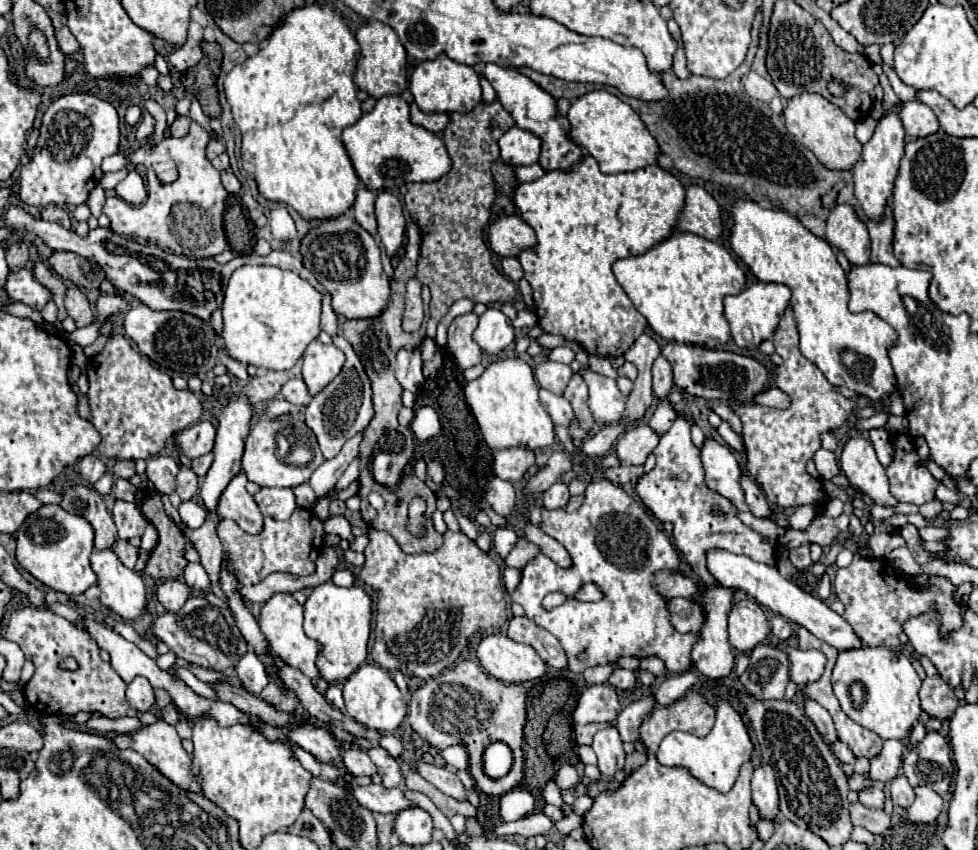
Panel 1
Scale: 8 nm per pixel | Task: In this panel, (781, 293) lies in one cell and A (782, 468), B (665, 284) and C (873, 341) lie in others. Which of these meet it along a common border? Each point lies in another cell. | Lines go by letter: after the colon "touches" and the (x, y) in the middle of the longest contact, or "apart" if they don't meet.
A: touches (778, 321)
B: touches (724, 311)
C: touches (782, 284)

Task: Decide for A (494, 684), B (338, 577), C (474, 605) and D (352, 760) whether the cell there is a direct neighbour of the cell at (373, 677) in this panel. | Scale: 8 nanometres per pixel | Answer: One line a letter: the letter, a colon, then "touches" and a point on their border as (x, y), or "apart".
A: touches (407, 712)
B: apart
C: touches (382, 667)
D: apart

